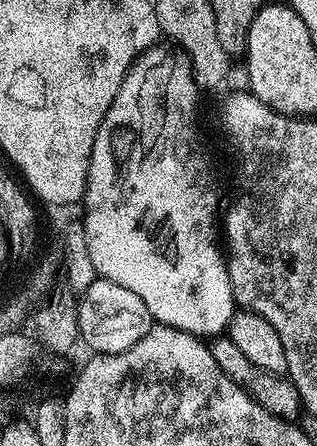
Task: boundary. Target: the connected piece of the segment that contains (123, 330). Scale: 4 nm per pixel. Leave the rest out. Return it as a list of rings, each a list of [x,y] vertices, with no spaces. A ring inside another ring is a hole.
[[[100,277],[80,296],[77,311],[80,342],[85,342],[90,352],[99,355],[114,355],[131,349],[131,345],[142,339],[155,323],[147,305],[143,305],[131,289],[123,289],[123,285],[115,285],[110,279]]]

